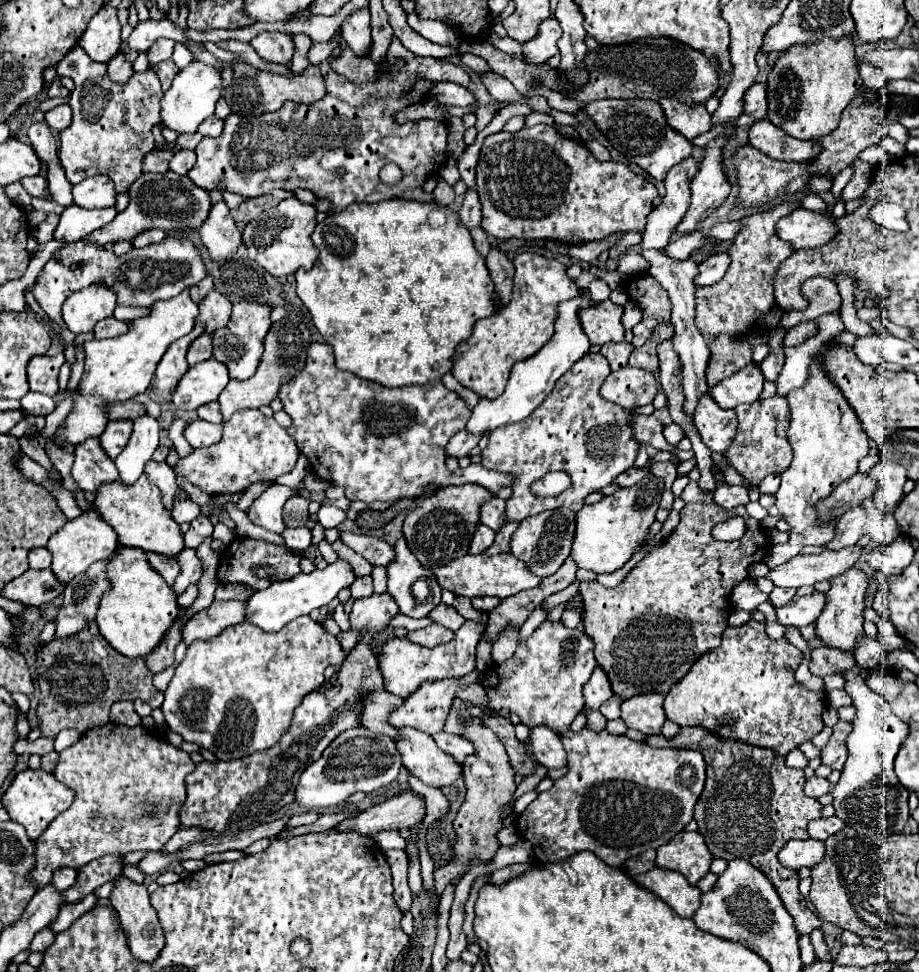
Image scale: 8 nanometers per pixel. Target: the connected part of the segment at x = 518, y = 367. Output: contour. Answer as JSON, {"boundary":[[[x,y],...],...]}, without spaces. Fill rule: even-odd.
{"boundary":[[[593,280],[589,286],[587,286],[587,294],[579,292],[579,296],[559,304],[559,316],[555,320],[555,334],[553,338],[537,352],[533,354],[531,358],[527,360],[521,360],[519,364],[515,364],[511,368],[511,374],[509,374],[509,382],[507,382],[507,388],[501,396],[497,396],[495,400],[479,400],[479,404],[475,406],[469,422],[467,422],[467,430],[471,434],[481,434],[481,432],[491,432],[499,426],[505,426],[505,424],[511,424],[511,422],[519,422],[519,420],[525,420],[543,400],[545,396],[553,390],[555,382],[589,350],[591,342],[589,338],[585,336],[581,324],[579,324],[579,308],[591,308],[595,306],[597,302],[603,302],[607,300],[611,294],[609,286],[603,282],[603,280]]]}

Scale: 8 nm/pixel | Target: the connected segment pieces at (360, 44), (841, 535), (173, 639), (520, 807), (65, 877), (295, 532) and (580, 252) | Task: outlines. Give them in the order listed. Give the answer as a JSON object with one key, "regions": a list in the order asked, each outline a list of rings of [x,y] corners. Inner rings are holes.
{"regions":[[[[357,10],[351,12],[345,22],[341,24],[343,38],[347,46],[353,48],[353,52],[363,58],[367,48],[371,46],[371,26],[369,26],[369,10]]],[[[853,508],[851,512],[843,514],[835,524],[835,536],[825,544],[827,550],[841,550],[847,546],[855,546],[857,540],[863,536],[865,526],[865,510]]],[[[175,622],[171,626],[171,630],[167,632],[165,640],[155,648],[155,652],[151,656],[147,656],[149,672],[159,674],[175,662],[175,646],[179,640],[181,640],[181,630],[179,630],[179,622]]],[[[535,790],[529,791],[519,797],[514,804],[514,812],[519,815],[527,808],[527,806],[537,798],[538,793]]],[[[59,868],[55,874],[53,874],[53,886],[57,888],[57,890],[67,890],[67,888],[71,888],[75,882],[77,882],[77,874],[79,874],[79,870],[77,868]]],[[[299,526],[299,528],[285,528],[281,532],[283,542],[287,548],[295,550],[295,552],[305,552],[311,546],[311,530],[307,526]]],[[[613,234],[613,236],[609,236],[607,240],[601,240],[601,242],[587,242],[587,244],[579,244],[579,246],[571,246],[569,248],[569,256],[575,258],[575,260],[579,260],[579,262],[595,262],[597,256],[603,250],[609,250],[623,236],[625,234]]]]}

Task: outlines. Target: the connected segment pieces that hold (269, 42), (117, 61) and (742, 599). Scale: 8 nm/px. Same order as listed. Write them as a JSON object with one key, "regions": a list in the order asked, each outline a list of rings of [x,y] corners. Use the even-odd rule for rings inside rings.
{"regions":[[[[263,32],[251,40],[251,46],[267,62],[289,64],[293,58],[293,36],[281,32]]],[[[119,52],[115,58],[109,60],[109,64],[107,64],[107,74],[109,74],[109,78],[111,78],[113,82],[123,84],[123,82],[127,82],[129,76],[133,74],[133,64],[125,58],[125,54]]],[[[749,579],[743,580],[733,588],[730,600],[734,607],[749,612],[756,610],[756,607],[768,601],[769,596],[762,592],[754,592],[754,584],[750,584]]]]}

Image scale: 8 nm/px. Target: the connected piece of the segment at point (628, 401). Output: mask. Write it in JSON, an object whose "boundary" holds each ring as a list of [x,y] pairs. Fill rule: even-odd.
{"boundary":[[[625,366],[605,378],[599,394],[609,402],[615,402],[627,410],[635,410],[653,402],[657,394],[657,380],[649,370]]]}

